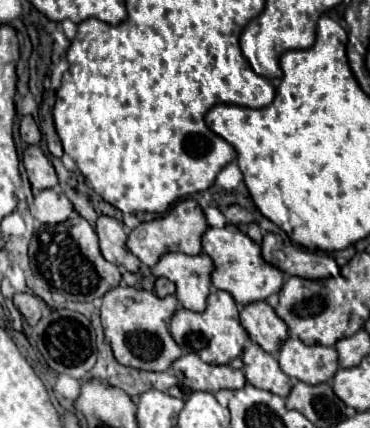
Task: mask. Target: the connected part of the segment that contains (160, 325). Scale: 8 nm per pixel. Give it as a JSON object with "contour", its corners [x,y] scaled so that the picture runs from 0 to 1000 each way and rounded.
{"contour":[[[316,668],[278,692],[273,715],[273,757],[284,771],[284,790],[305,813],[311,836],[376,864],[441,869],[457,864],[468,841],[489,832],[484,808],[457,780],[457,743],[478,724],[478,696],[446,692],[430,696],[419,682],[354,673],[354,668]]]}

